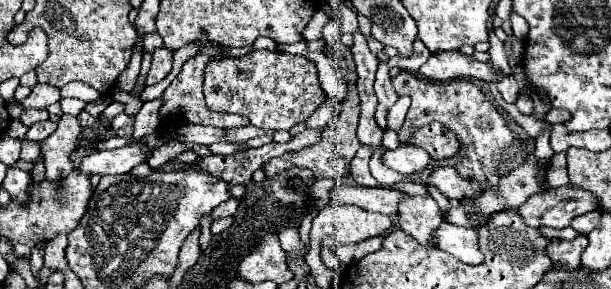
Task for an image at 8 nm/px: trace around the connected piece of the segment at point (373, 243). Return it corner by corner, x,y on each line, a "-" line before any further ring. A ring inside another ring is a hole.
327,237
321,242
321,246
331,250
342,263
351,267
367,254
379,250
382,246
382,241
382,237
373,237
358,243
342,245
336,243
336,241
333,242
332,237

